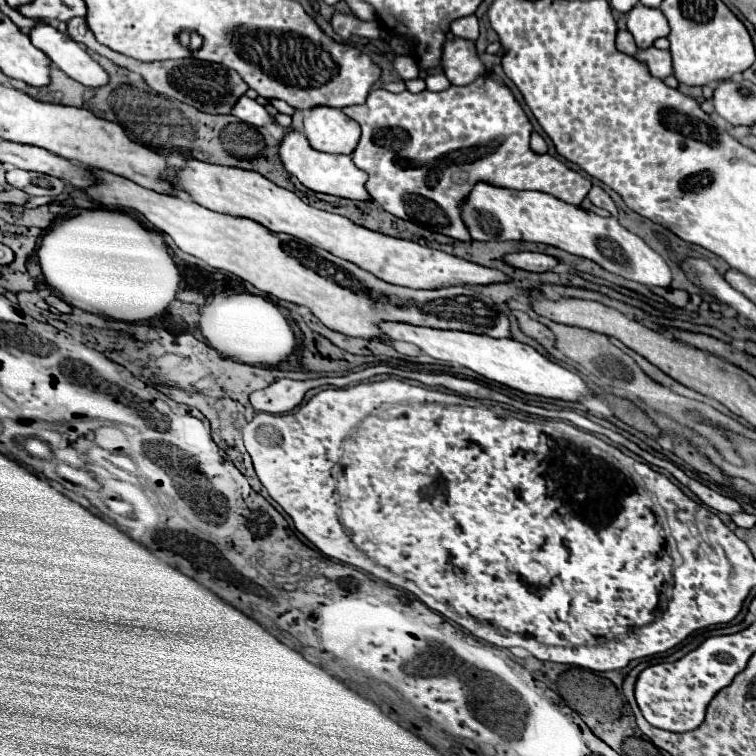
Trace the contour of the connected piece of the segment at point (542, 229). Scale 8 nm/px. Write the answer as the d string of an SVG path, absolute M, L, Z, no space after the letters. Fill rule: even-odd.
M477 183L463 205L463 221L477 241L533 241L559 247L577 257L589 259L609 273L637 281L647 287L669 287L671 269L641 237L619 225L615 217L599 217L581 207L567 205L553 195L535 191L511 191Z

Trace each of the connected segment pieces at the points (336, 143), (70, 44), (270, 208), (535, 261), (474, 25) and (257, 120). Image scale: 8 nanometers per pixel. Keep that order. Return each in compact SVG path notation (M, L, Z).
M313 107L305 113L305 135L313 149L333 155L351 155L359 143L361 127L341 109Z
M39 23L31 29L29 37L31 43L71 79L93 89L105 87L109 83L109 73L79 43L71 41L71 37L65 33L59 33L53 25Z
M189 159L189 167L177 171L175 187L187 193L195 203L205 205L211 211L245 217L251 221L261 223L273 233L287 233L307 241L309 245L317 245L327 249L329 253L347 259L361 269L367 269L375 277L403 285L411 289L439 289L439 287L465 287L465 285L493 285L493 283L507 283L511 281L505 273L497 269L487 269L475 265L471 261L459 259L445 251L437 251L431 247L423 247L419 243L407 239L395 239L387 235L379 235L371 229L353 225L349 219L341 215L333 215L327 211L319 211L307 203L303 203L295 193L275 185L273 181L265 179L259 173L243 171L237 167L221 167L203 161Z
M509 253L509 255L503 255L503 261L509 267L523 269L523 271L535 271L535 273L549 271L551 267L559 263L557 259L543 255L543 253Z
M469 15L469 17L462 17L451 23L451 33L461 39L469 39L469 41L477 41L479 37L479 21L475 15Z
M249 97L239 99L233 115L253 127L265 127L269 123L275 123L275 117L263 105L259 105L255 99L249 99Z

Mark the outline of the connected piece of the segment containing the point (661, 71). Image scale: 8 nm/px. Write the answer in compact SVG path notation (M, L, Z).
M649 47L645 51L637 51L635 59L645 63L649 73L653 77L657 77L657 79L665 79L665 77L669 77L673 73L671 71L671 55L669 55L669 51L661 51L661 49Z

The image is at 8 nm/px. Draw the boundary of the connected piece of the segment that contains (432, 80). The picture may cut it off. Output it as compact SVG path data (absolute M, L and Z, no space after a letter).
M429 75L425 79L425 83L427 83L427 89L431 89L431 91L443 91L443 89L447 89L451 85L445 75Z

